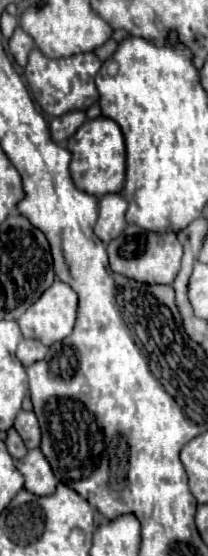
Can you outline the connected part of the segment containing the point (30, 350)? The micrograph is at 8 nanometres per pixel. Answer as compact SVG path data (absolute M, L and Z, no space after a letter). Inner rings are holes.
M22 340L20 342L20 346L18 346L18 350L16 350L16 358L20 358L20 362L22 362L22 366L24 368L28 368L30 364L34 364L34 362L40 362L44 356L46 356L46 346L42 344L42 342L36 342L36 340Z

